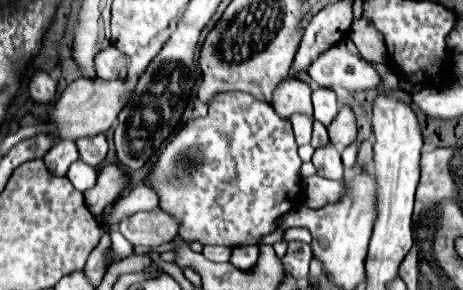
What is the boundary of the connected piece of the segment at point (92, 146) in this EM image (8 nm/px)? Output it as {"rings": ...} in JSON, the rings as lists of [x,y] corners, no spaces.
{"rings":[[[96,134],[92,138],[80,138],[76,140],[76,146],[78,146],[80,158],[94,168],[106,158],[106,152],[108,152],[108,142],[104,134]]]}

